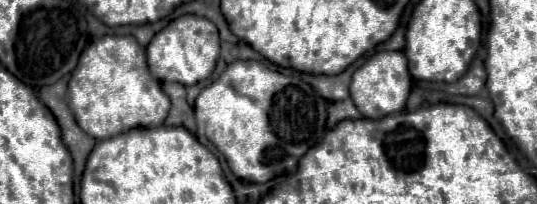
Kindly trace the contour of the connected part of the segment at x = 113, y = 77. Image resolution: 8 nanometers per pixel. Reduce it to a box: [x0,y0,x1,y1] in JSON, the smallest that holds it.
[65,36,171,140]

